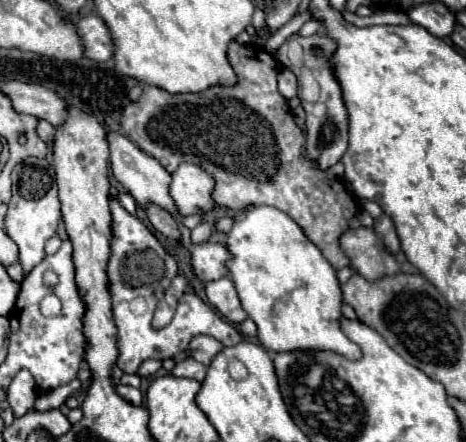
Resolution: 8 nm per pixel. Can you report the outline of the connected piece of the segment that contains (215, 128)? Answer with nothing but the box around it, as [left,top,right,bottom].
[121,45,357,267]

